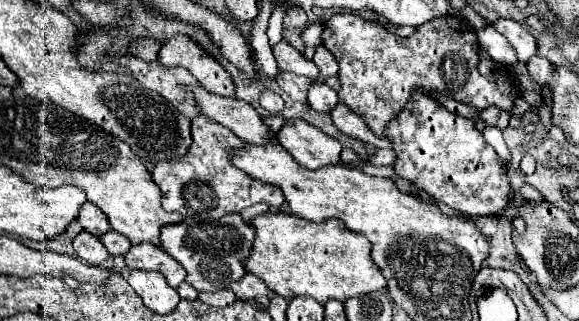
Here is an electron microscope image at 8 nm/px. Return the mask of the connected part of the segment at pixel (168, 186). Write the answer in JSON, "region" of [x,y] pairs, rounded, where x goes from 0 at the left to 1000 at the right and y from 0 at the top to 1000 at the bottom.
{"region":[[[339,361],[332,374],[332,430],[332,461],[314,505],[273,505],[263,536],[263,561],[280,598],[280,648],[287,660],[307,660],[318,679],[377,685],[401,660],[411,667],[446,629],[477,648],[491,636],[487,598],[477,579],[446,567],[397,511],[394,467],[421,455],[408,417],[356,361]]]}

